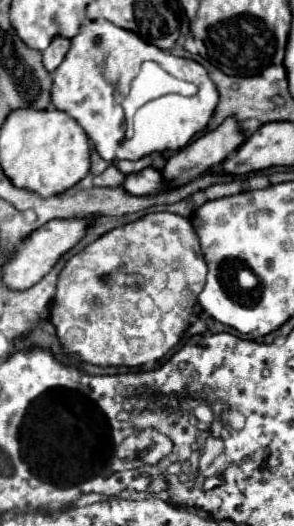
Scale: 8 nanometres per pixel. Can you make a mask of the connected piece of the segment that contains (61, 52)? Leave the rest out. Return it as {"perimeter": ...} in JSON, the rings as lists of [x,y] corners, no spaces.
{"perimeter":[[[54,37],[54,41],[48,45],[48,49],[42,51],[42,55],[44,55],[44,67],[52,73],[62,63],[62,59],[68,53],[68,49],[70,49],[70,39]]]}

